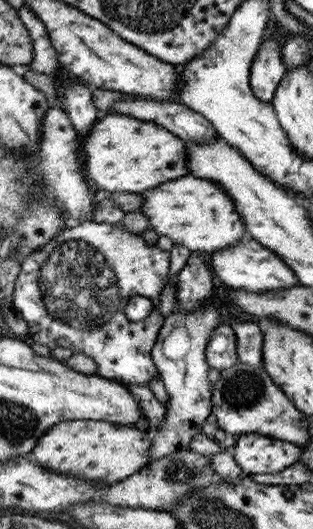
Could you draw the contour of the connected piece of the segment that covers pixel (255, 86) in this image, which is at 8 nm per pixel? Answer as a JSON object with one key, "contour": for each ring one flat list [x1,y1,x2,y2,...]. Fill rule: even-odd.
{"contour":[[273,39,261,41,260,51,252,63,252,91,263,103,271,104,276,95,277,87,287,76,284,56,279,45]]}

